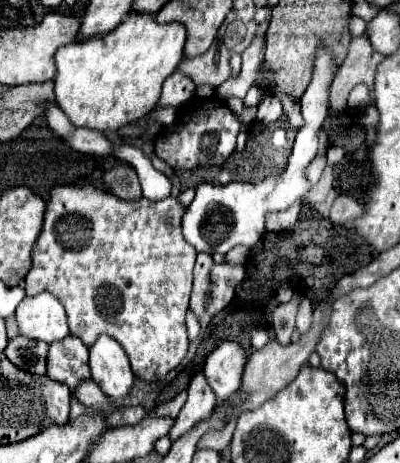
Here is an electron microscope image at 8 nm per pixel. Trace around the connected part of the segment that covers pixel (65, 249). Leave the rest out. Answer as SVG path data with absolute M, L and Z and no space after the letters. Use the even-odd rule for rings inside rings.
M54 187L50 191L50 197L46 201L46 213L42 221L42 231L32 247L32 269L24 277L26 283L26 295L38 295L42 291L50 291L56 295L62 305L66 307L68 313L68 323L72 335L80 337L84 345L92 345L96 341L98 333L110 333L126 351L132 371L136 377L152 381L152 379L164 379L186 355L188 351L188 333L186 333L186 309L190 301L190 291L192 291L192 269L196 261L196 249L192 245L186 245L182 237L182 213L184 207L176 203L176 197L166 197L160 201L150 201L150 199L138 199L138 201L118 201L118 197L110 197L110 193L100 191L96 187Z

